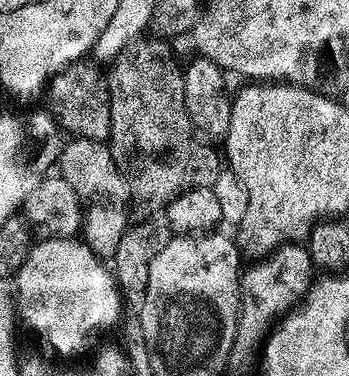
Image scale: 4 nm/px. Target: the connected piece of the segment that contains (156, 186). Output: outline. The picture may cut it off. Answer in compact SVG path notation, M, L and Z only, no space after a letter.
M155 36L142 40L128 41L126 46L113 58L115 67L109 70L111 88L111 136L109 149L119 171L127 178L131 188L131 208L134 217L150 220L164 208L171 205L180 194L189 190L211 188L221 171L221 158L211 158L207 150L199 150L191 142L191 130L187 130L187 118L183 118L184 67L171 59L171 50L166 41Z

